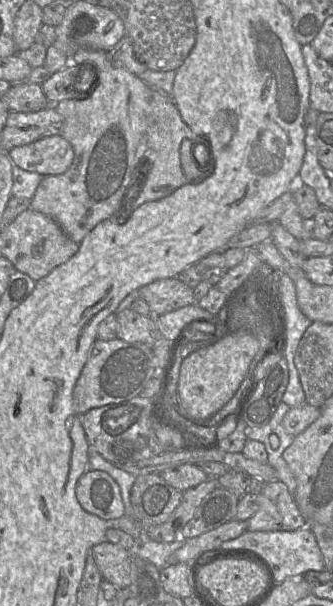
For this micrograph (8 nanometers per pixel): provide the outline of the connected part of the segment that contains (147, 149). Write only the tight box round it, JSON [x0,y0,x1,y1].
[30,48,193,244]

